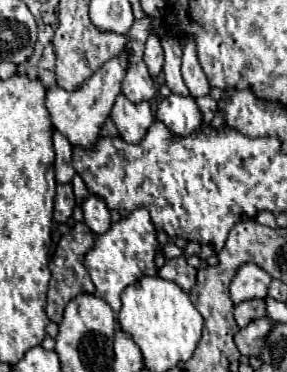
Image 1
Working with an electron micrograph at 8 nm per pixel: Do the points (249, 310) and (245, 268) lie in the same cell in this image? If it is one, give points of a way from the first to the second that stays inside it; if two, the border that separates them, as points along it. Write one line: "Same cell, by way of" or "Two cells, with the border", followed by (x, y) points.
Two cells, with the border (235, 305), (238, 305), (238, 303), (243, 303), (244, 301), (249, 301), (250, 299), (264, 300)

